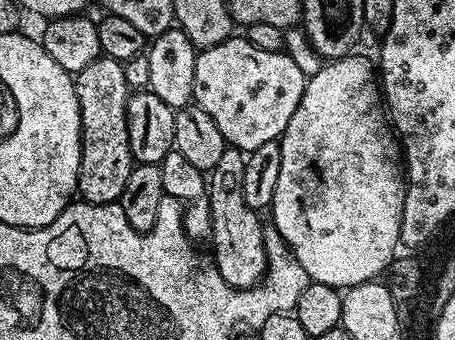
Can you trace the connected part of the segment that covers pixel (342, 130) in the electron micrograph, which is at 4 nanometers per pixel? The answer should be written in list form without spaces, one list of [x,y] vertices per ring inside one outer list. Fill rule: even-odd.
[[[360,52],[346,54],[343,58],[332,58],[323,64],[316,75],[308,77],[307,87],[301,96],[301,104],[297,104],[297,112],[293,112],[293,120],[289,120],[289,128],[285,128],[282,138],[278,139],[281,148],[281,173],[277,175],[277,188],[273,192],[273,200],[269,214],[275,217],[273,228],[287,241],[290,253],[305,268],[308,279],[312,282],[329,284],[336,288],[350,288],[378,279],[388,269],[396,257],[395,246],[400,245],[399,229],[403,219],[403,195],[405,193],[405,162],[401,157],[401,146],[397,135],[385,113],[385,103],[377,81],[377,66]]]

